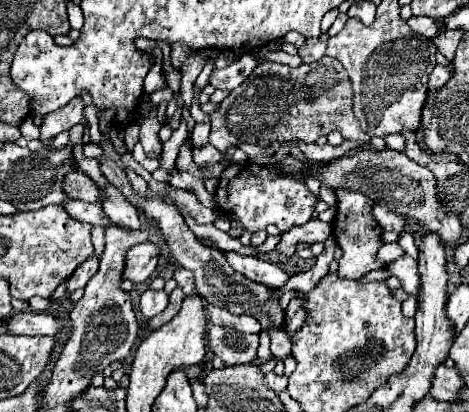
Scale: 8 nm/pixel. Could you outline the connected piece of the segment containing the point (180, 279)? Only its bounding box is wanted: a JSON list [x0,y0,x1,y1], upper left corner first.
[175,268,199,296]

